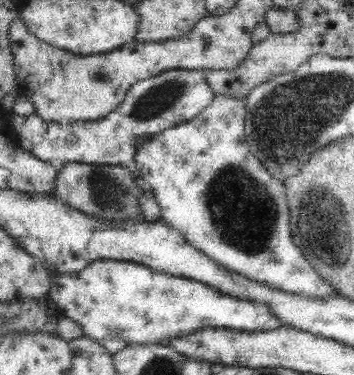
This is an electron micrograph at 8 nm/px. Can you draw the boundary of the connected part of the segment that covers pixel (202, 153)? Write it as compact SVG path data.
M216 94L213 98L213 103L203 109L201 113L198 113L193 119L183 122L182 124L173 126L172 128L165 129L157 135L151 135L151 137L145 137L141 143L137 143L137 153L135 153L135 168L133 169L138 177L149 183L153 194L155 194L155 200L161 210L160 221L173 227L183 234L183 237L189 242L195 249L201 250L206 256L209 256L213 261L218 264L224 265L227 269L237 272L239 275L244 275L251 281L257 283L264 283L271 289L278 289L285 293L293 293L295 295L301 295L303 297L325 297L337 294L337 289L333 289L333 286L325 281L312 267L309 260L300 252L300 249L294 244L292 231L290 228L289 206L286 198L286 189L282 181L273 177L273 174L269 173L269 170L261 164L261 161L257 157L253 156L249 151L248 143L246 142L244 125L245 125L245 111L246 100L239 100L231 94Z

